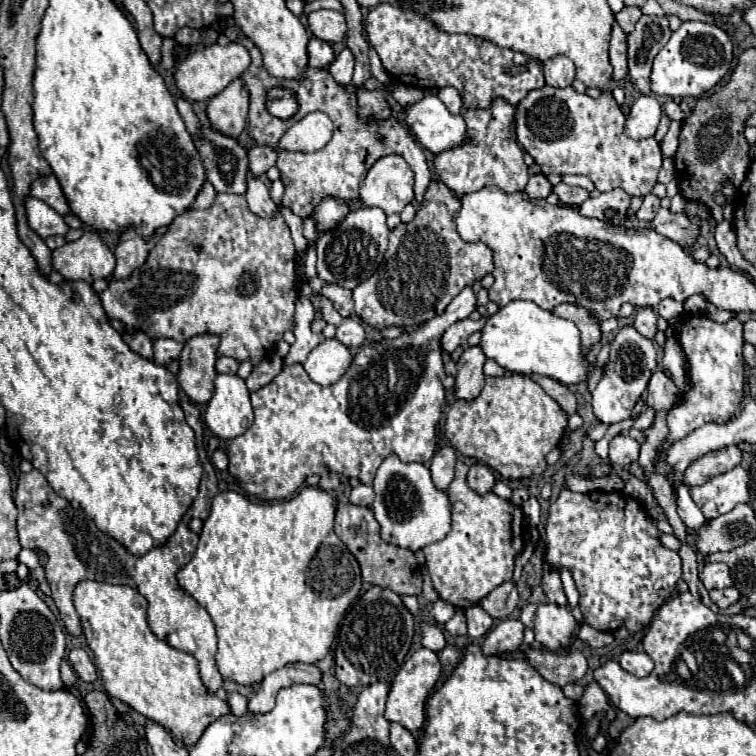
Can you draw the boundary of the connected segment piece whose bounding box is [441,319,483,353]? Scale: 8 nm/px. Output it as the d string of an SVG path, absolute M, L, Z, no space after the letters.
M463 319L463 321L457 321L453 323L441 337L441 347L447 351L447 353L453 353L461 343L467 343L467 339L479 331L483 325L483 321L471 321L471 319Z

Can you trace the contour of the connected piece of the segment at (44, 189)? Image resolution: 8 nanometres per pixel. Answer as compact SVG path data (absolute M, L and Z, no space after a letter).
M51 173L51 175L45 175L45 177L37 177L33 183L31 183L31 191L29 191L31 197L35 199L41 199L45 201L47 205L51 205L57 213L65 215L69 213L69 205L67 205L67 199L59 187L59 181L57 177Z

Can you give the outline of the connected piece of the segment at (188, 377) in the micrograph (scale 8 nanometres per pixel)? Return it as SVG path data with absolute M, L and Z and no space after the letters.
M203 333L203 335L191 337L185 345L185 353L179 355L179 369L181 371L177 373L177 381L193 403L207 403L213 397L213 389L215 389L213 381L217 377L217 371L215 371L217 347L219 347L219 337L213 333Z

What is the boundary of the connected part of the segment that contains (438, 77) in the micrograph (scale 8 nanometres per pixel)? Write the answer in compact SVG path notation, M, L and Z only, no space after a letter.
M381 3L365 19L369 43L381 57L385 71L403 85L417 89L455 87L463 97L463 109L487 109L499 97L517 105L529 91L545 85L543 67L535 59L499 47L475 35L447 35L413 11Z

